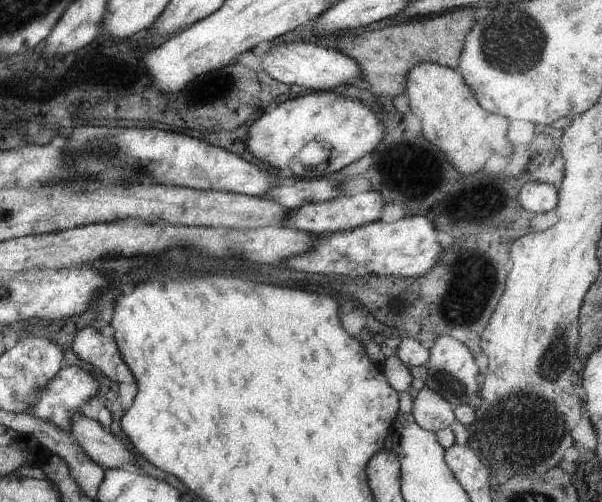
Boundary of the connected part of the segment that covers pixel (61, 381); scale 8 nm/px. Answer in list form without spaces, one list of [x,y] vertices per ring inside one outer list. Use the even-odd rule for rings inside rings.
[[[63,364],[52,379],[34,389],[36,390],[36,400],[30,405],[27,413],[49,421],[52,425],[58,426],[69,434],[70,418],[74,417],[75,413],[81,415],[79,408],[94,396],[98,389],[98,382],[82,368]]]

